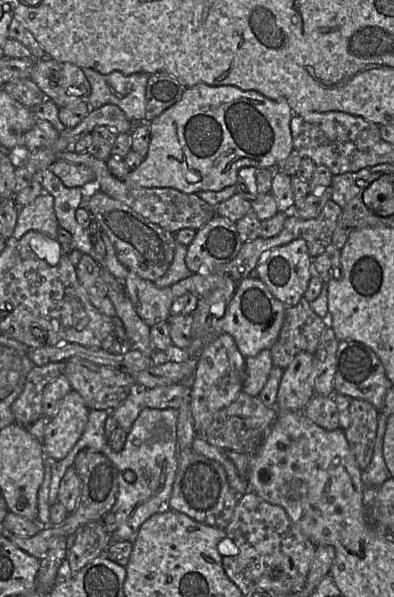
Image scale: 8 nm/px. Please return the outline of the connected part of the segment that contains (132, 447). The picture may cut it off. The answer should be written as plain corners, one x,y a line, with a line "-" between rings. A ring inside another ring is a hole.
142,408
127,433
123,449
119,452
112,450
105,436
108,415
107,410
91,409
79,440
63,459
52,461
48,503
51,506
58,501
60,481
66,470
74,464
76,455
85,448
99,452
108,457
118,470
118,492
111,510
116,517
116,528
110,534
111,542
133,541
140,526
152,515
164,509
170,499
178,467
177,410
-
126,471
134,473
135,480
132,483
125,479

